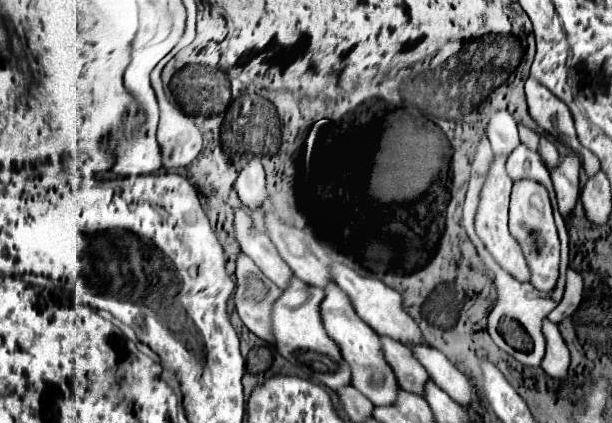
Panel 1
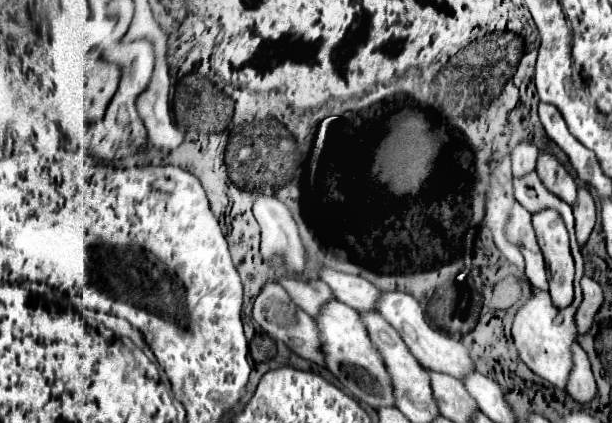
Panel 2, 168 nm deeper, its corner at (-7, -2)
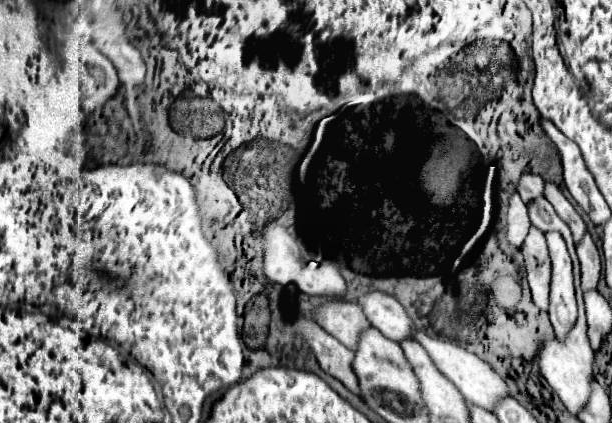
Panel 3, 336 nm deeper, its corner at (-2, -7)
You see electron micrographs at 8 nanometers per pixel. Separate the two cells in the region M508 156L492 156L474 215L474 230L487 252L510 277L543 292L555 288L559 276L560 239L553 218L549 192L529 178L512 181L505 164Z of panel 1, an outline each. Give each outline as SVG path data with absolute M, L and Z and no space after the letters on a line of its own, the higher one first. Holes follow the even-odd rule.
M497 154L492 156L492 163L490 163L474 215L474 230L484 247L487 248L487 252L510 277L514 277L519 283L528 283L530 270L527 267L526 257L523 255L518 241L514 239L508 228L508 212L513 181L509 178L507 169L505 169L507 159L508 156L498 156Z
M529 178L513 182L508 212L508 228L511 235L518 241L523 255L526 257L530 270L528 283L535 289L551 292L555 288L559 276L560 239L553 218L549 192L541 183Z

